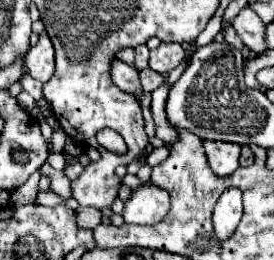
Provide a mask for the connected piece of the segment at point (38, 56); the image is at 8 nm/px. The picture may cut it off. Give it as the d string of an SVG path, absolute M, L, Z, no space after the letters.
M44 31L40 33L38 43L26 53L26 69L42 83L46 83L54 73L54 49L50 37Z

